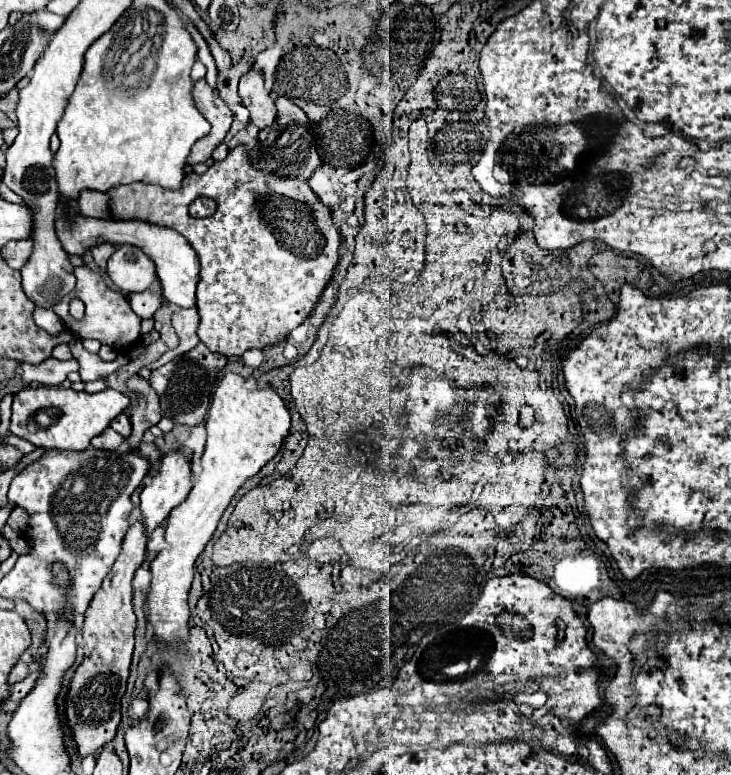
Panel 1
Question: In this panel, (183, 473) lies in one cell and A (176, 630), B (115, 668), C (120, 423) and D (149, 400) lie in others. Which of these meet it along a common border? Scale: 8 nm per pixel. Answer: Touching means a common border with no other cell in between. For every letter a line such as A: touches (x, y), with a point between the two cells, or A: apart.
A: touches (181, 501)
B: touches (144, 527)
C: apart
D: apart

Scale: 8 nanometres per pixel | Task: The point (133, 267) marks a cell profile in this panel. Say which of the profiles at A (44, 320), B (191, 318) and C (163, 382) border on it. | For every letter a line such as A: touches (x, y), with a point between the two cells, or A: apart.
A: apart
B: apart
C: apart

